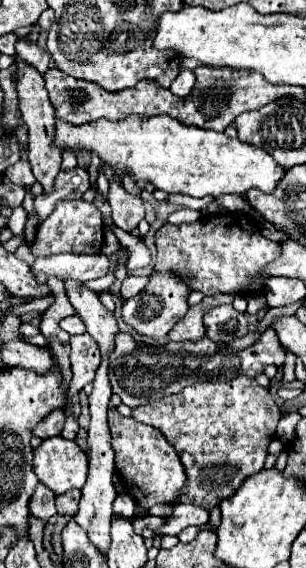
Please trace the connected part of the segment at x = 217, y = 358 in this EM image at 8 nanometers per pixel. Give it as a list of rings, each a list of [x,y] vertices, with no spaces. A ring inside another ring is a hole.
[[[269,327],[257,343],[247,349],[233,351],[227,345],[213,343],[209,337],[197,339],[193,343],[165,343],[163,347],[149,347],[145,343],[135,341],[129,333],[117,333],[113,355],[109,357],[109,383],[113,393],[117,393],[127,407],[139,407],[149,401],[161,399],[165,395],[175,395],[177,391],[199,383],[199,379],[231,379],[233,375],[249,375],[255,377],[263,373],[267,365],[283,367],[285,365],[285,349],[281,347],[277,335]]]

